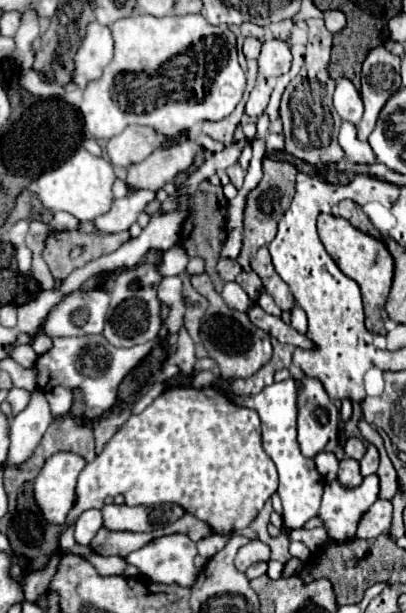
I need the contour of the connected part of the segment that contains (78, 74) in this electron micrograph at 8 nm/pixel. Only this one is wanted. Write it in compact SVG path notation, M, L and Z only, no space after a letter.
M97 21L89 23L89 31L75 53L75 69L71 73L71 81L85 89L87 81L93 81L103 73L103 69L111 63L113 57L113 39L111 29L99 25Z

